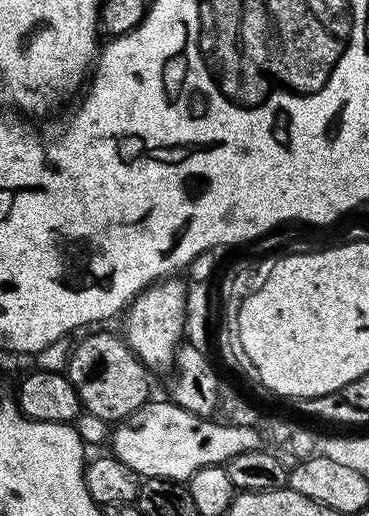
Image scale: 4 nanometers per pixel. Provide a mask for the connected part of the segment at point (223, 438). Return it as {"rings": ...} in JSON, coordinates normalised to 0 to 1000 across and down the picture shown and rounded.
{"rings":[[[444,775],[428,777],[425,783],[388,783],[374,797],[317,820],[298,845],[301,882],[341,895],[341,903],[352,903],[352,911],[363,911],[385,926],[504,934],[537,911],[615,901],[664,876],[691,876],[707,866],[705,845],[691,828],[648,818],[593,822],[585,810],[515,802],[515,795]]]}

